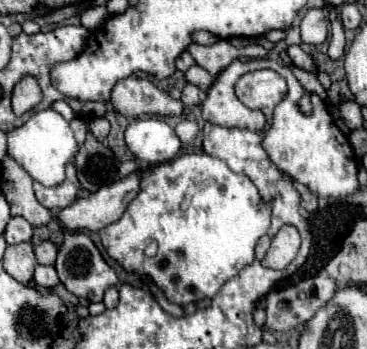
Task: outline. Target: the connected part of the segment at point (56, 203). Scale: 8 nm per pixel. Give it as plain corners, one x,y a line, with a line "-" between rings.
72,163
66,165
66,179
60,185
44,187
38,181
34,181
34,193
36,193
36,199
48,209
64,209
70,203
74,203
78,193
78,179
76,179
74,165

